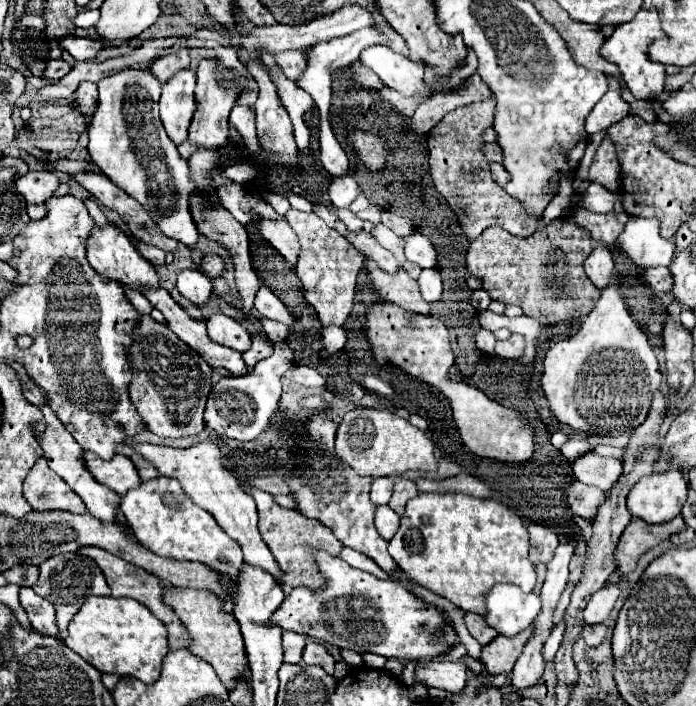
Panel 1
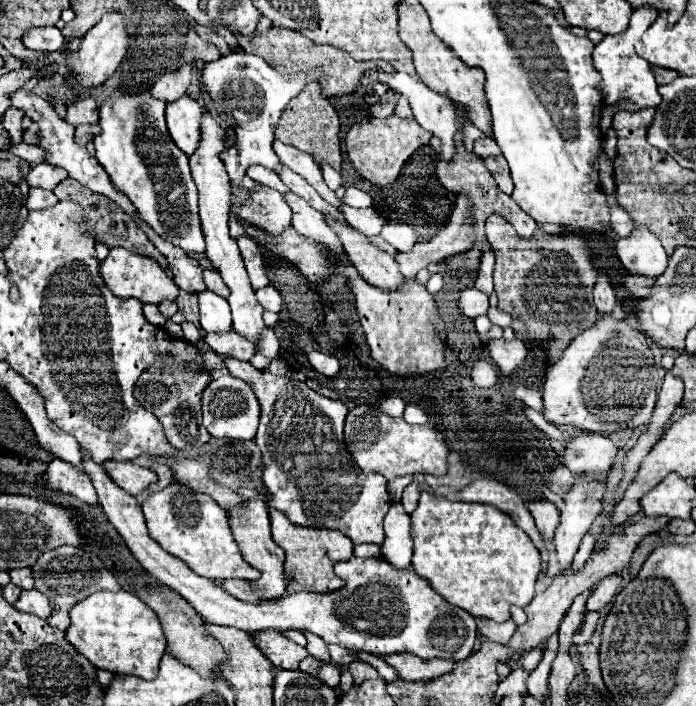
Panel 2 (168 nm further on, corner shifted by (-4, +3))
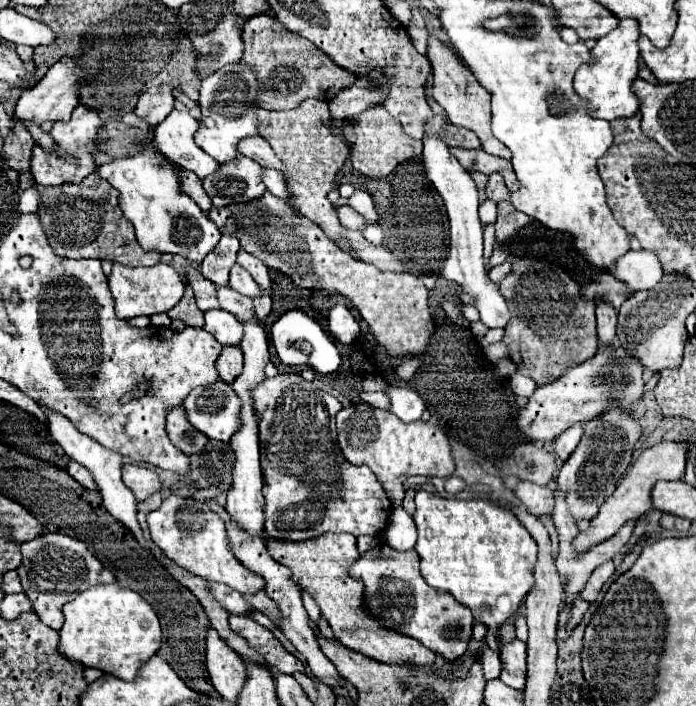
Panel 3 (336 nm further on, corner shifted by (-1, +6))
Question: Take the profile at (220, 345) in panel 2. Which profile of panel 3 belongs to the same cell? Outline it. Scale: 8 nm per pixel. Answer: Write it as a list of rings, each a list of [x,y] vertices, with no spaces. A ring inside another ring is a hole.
[[[222,346],[220,358],[216,360],[220,380],[232,384],[234,378],[242,372],[242,362],[244,362],[244,356],[240,346]]]

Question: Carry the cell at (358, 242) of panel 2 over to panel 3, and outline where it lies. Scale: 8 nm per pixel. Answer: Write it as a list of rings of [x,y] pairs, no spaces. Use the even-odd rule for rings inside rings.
[[[308,98],[300,106],[286,112],[270,112],[260,110],[260,134],[268,140],[276,156],[284,162],[288,170],[288,190],[296,194],[296,202],[300,202],[300,214],[316,222],[330,240],[334,240],[342,250],[350,256],[358,258],[358,254],[350,248],[344,226],[338,220],[338,214],[326,194],[334,188],[336,172],[342,168],[344,160],[350,154],[350,148],[344,140],[332,134],[330,130],[330,110],[326,100]]]

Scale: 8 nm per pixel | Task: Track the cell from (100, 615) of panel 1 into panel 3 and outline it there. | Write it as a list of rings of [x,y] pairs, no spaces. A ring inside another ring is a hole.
[[[120,584],[92,586],[62,608],[66,620],[60,630],[60,652],[82,666],[98,668],[122,680],[134,680],[140,668],[158,652],[162,630],[150,604]]]

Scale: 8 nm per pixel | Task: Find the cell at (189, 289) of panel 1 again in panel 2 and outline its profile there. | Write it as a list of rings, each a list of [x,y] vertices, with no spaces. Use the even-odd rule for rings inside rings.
[[[203,291],[197,297],[201,309],[201,329],[205,333],[227,333],[233,329],[229,303],[223,297],[213,291]]]

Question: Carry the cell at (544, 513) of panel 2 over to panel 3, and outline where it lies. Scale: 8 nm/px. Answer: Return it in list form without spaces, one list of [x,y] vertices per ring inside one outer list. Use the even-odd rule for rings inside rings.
[[[520,482],[516,486],[516,498],[534,514],[534,516],[552,516],[554,510],[554,492],[548,486],[536,486],[532,482]]]

